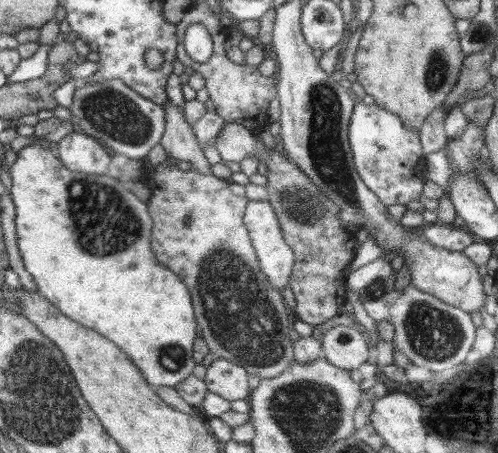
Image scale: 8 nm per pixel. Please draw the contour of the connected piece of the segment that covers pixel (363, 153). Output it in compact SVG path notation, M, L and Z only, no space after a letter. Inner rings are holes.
M357 101L349 122L349 143L356 172L382 204L386 207L406 205L419 200L426 182L426 163L418 130L404 126L399 116L376 104L366 105Z

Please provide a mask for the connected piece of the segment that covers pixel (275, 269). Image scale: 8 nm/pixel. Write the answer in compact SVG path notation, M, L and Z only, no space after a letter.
M249 200L246 205L243 223L246 225L252 245L254 246L259 266L262 272L268 276L268 280L276 288L285 288L289 284L289 278L292 276L294 268L294 252L284 241L284 236L280 228L279 220L272 205L267 201Z

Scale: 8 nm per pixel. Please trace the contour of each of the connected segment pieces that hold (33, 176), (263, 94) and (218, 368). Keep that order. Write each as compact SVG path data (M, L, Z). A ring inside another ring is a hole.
M38 143L19 150L9 172L18 249L24 268L32 275L38 292L64 316L112 340L131 358L151 385L175 387L193 375L192 346L198 326L194 320L192 300L180 278L168 268L162 268L150 252L152 220L147 203L128 192L128 185L108 173L84 176L81 172L68 170L55 151L44 149Z
M194 1L186 11L179 23L176 23L178 38L177 58L184 66L190 66L205 78L205 87L209 92L209 98L215 104L217 112L226 123L238 123L245 126L250 132L258 133L269 122L267 113L269 104L277 98L276 76L264 76L258 67L240 65L226 57L224 43L230 36L230 29L226 28L211 11L205 1ZM191 24L201 24L209 31L213 41L212 56L203 63L192 60L185 51L183 45L187 28Z
M214 357L207 361L203 382L208 391L226 400L244 400L251 393L248 387L249 375L244 368L223 358Z

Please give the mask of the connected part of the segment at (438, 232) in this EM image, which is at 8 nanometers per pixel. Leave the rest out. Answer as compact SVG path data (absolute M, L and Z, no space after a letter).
M436 223L430 228L424 228L422 237L432 245L450 251L464 250L474 243L473 234L465 228L458 228L453 225Z

